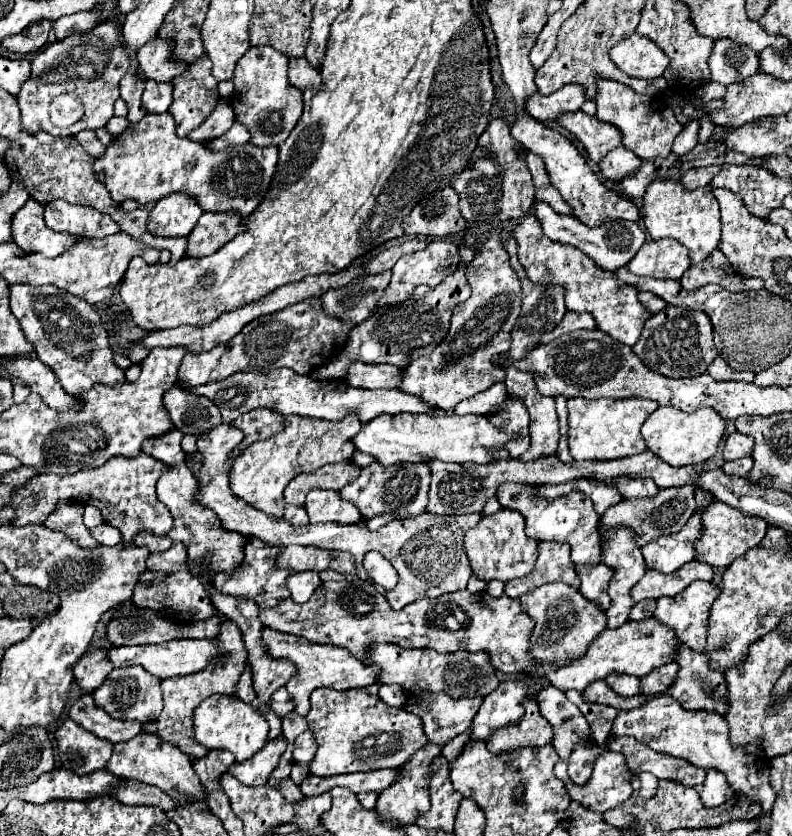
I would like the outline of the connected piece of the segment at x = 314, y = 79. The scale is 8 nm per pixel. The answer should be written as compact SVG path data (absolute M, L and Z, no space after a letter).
M302 57L302 59L290 59L290 69L288 69L288 81L290 85L294 85L296 89L304 91L308 87L320 85L320 73L310 67L310 63Z

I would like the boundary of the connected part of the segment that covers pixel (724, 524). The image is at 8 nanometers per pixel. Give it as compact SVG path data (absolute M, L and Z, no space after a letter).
M716 501L704 509L702 523L704 523L704 533L696 545L696 561L708 563L712 567L722 567L722 569L728 567L736 557L744 555L748 549L756 547L762 541L762 537L766 535L766 527L768 527L764 519L748 517L742 511L732 509L730 505L720 503L720 501Z

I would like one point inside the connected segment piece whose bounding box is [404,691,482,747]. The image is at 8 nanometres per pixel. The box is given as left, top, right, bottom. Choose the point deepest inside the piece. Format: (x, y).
(444, 718)

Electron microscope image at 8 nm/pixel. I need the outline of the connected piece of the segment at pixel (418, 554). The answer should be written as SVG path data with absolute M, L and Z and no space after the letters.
M220 423L216 425L212 431L206 431L198 437L198 453L202 455L202 461L200 461L200 471L198 471L198 491L194 495L194 499L200 503L200 505L206 505L208 509L212 509L218 519L222 521L222 525L228 529L228 531L238 531L242 535L254 535L258 539L262 539L264 543L272 545L272 547L288 547L288 545L312 545L312 547L320 547L320 549L336 549L336 551L348 551L354 555L356 559L356 569L358 569L358 577L362 581L370 581L370 577L366 575L364 567L362 567L362 557L368 553L368 551L378 551L382 553L390 563L392 567L398 571L400 575L400 581L398 585L390 591L390 607L400 611L404 609L408 603L412 601L418 601L422 597L440 597L444 593L452 593L452 591L460 591L460 589L466 589L466 583L472 575L472 569L468 565L468 559L466 559L466 553L464 553L464 533L478 525L478 521L482 519L482 513L470 513L470 515L432 515L432 513L422 513L418 517L410 517L410 519L404 519L404 521L390 521L388 525L380 527L378 531L368 531L364 525L360 523L354 523L354 525L338 525L338 523L322 523L322 525L308 525L308 527L292 527L288 525L284 519L274 519L274 517L268 517L264 515L262 511L256 511L252 509L250 505L246 505L242 499L234 497L230 487L228 487L228 473L230 473L230 465L226 463L228 461L228 453L238 445L238 441L242 441L242 433L240 431L234 431L228 423Z

